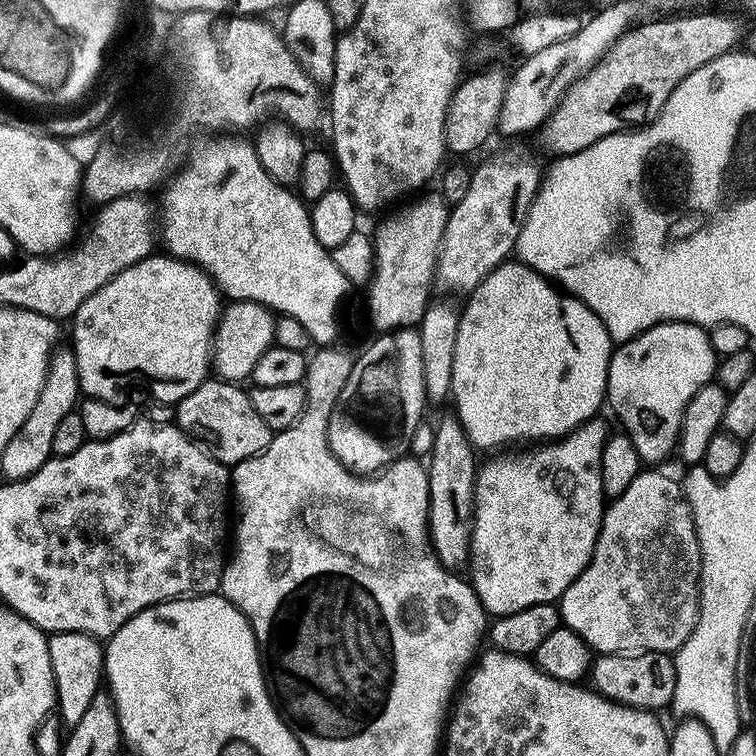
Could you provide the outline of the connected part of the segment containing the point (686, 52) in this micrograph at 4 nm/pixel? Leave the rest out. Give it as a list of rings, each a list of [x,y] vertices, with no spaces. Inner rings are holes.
[[[702,11],[652,18],[619,36],[612,49],[585,76],[572,83],[548,121],[540,125],[541,146],[559,158],[586,150],[586,146],[615,132],[651,124],[670,94],[674,94],[678,82],[694,74],[698,66],[706,66],[706,62],[733,51],[745,35],[746,28],[740,25],[738,17]]]

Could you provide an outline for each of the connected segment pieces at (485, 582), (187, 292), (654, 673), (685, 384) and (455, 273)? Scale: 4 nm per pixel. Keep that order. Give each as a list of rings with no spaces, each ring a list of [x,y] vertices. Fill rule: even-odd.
[[[593,418],[587,420],[585,424],[581,424],[579,428],[575,428],[572,432],[567,432],[565,436],[561,436],[558,440],[550,440],[547,442],[537,443],[535,446],[528,446],[525,452],[516,452],[520,450],[512,450],[509,456],[500,456],[504,454],[496,454],[493,460],[488,460],[479,465],[478,471],[476,473],[476,486],[474,489],[474,503],[472,506],[472,541],[468,543],[468,564],[470,565],[470,569],[472,568],[472,576],[470,575],[470,583],[472,585],[472,589],[476,591],[476,597],[482,602],[482,606],[484,607],[485,613],[489,617],[499,618],[501,616],[509,616],[510,614],[514,614],[518,610],[526,610],[526,606],[538,606],[539,604],[556,604],[559,601],[562,593],[566,591],[566,589],[572,585],[574,582],[574,578],[578,578],[578,574],[582,574],[582,570],[586,570],[586,566],[590,562],[590,558],[592,557],[592,551],[594,550],[594,542],[598,538],[598,534],[600,533],[600,527],[602,526],[602,518],[604,517],[604,510],[606,507],[606,497],[604,495],[604,487],[602,486],[602,450],[606,446],[606,442],[608,441],[608,437],[610,435],[610,429],[608,429],[608,424],[604,420],[600,420],[601,418]]]
[[[153,254],[146,257],[142,262],[122,270],[110,282],[106,282],[106,286],[102,286],[94,294],[90,294],[90,298],[86,298],[86,302],[82,302],[82,306],[78,306],[75,316],[71,317],[72,341],[70,341],[70,347],[76,354],[81,393],[85,397],[101,400],[107,404],[120,404],[123,401],[124,392],[130,391],[131,388],[140,387],[145,388],[153,396],[151,398],[153,401],[169,406],[179,404],[182,398],[186,398],[186,394],[198,390],[198,386],[202,386],[205,380],[209,379],[216,325],[220,322],[222,311],[220,300],[222,301],[222,293],[213,280],[208,277],[207,272],[203,272],[196,265],[189,264],[186,260],[177,260],[175,256]]]
[[[667,652],[600,654],[590,665],[591,687],[600,695],[632,708],[661,710],[673,703],[676,694],[676,662]]]
[[[667,320],[665,324],[655,324],[650,330],[638,334],[632,340],[623,341],[613,351],[608,367],[607,407],[612,407],[614,415],[620,419],[623,431],[632,439],[641,461],[656,466],[659,460],[675,453],[680,438],[680,427],[684,421],[684,411],[694,394],[702,386],[713,383],[718,357],[712,348],[708,332],[699,324],[689,324],[687,320]]]
[[[504,152],[472,168],[470,190],[462,202],[451,205],[435,283],[452,294],[455,288],[471,290],[513,255],[516,239],[540,188],[542,168],[528,152]]]

